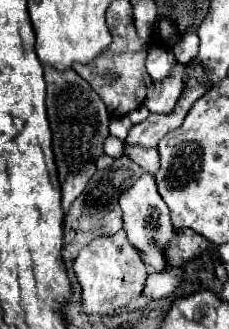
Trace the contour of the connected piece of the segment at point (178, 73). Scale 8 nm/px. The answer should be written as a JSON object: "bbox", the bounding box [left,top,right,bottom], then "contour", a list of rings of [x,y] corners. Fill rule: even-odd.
{"bbox":[144,63,182,113],"contour":[[[176,63],[170,69],[170,75],[164,81],[154,81],[148,89],[144,107],[150,113],[170,113],[182,93],[182,63]]]}

